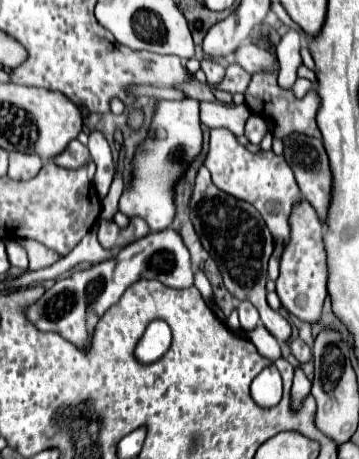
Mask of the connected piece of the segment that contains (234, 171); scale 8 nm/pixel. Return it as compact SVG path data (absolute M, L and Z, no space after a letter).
M211 129L205 167L211 171L211 179L221 191L253 203L253 207L263 215L275 239L275 251L269 259L269 275L271 279L277 279L281 253L289 243L289 217L293 213L293 205L301 201L301 191L289 163L285 161L283 155L275 155L273 151L263 151L263 149L259 153L247 151L243 145L237 143L235 135L227 129Z

